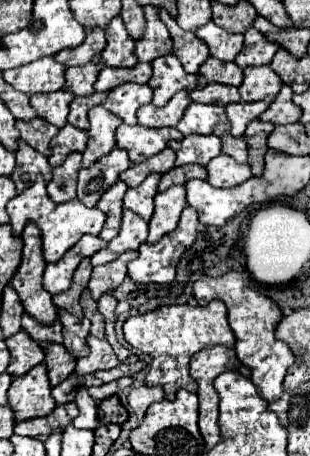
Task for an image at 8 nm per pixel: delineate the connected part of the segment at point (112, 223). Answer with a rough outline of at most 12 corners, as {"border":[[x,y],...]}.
{"border":[[124,181],[114,183],[98,201],[106,213],[98,237],[112,241],[120,231]]}

